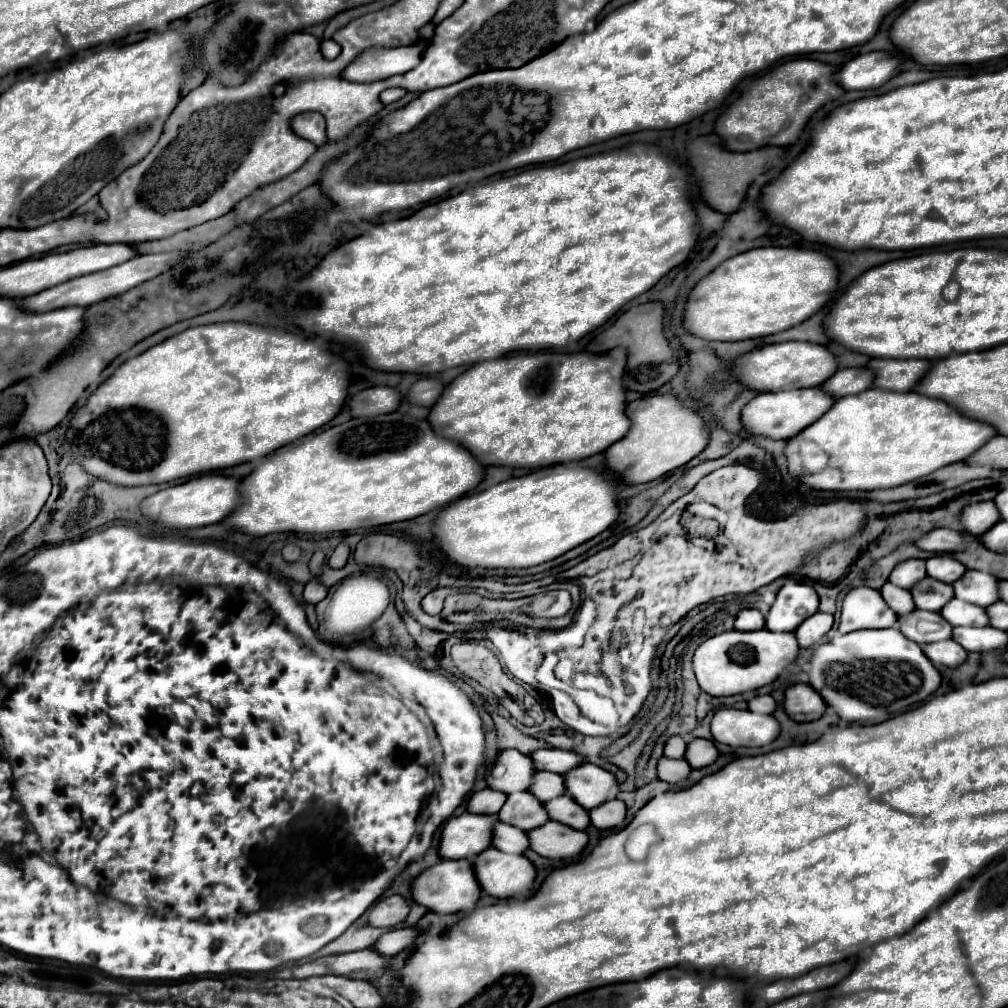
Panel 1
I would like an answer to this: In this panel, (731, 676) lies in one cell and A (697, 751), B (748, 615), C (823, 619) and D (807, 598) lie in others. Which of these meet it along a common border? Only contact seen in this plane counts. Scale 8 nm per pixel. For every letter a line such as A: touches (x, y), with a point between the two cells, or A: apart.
A: apart
B: touches (749, 630)
C: touches (797, 640)
D: touches (778, 631)

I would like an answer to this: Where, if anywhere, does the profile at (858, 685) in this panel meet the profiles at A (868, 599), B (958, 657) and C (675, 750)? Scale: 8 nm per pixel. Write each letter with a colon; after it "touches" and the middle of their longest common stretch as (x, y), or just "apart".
A: touches (868, 629)
B: touches (929, 658)
C: apart

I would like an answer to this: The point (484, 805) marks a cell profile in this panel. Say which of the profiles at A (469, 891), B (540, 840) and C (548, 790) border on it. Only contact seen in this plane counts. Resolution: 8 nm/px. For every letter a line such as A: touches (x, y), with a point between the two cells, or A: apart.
A: apart
B: apart
C: apart

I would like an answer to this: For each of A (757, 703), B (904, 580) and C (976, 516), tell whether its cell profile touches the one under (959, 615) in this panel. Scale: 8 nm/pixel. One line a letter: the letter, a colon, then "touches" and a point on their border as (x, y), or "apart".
A: apart
B: apart
C: apart

